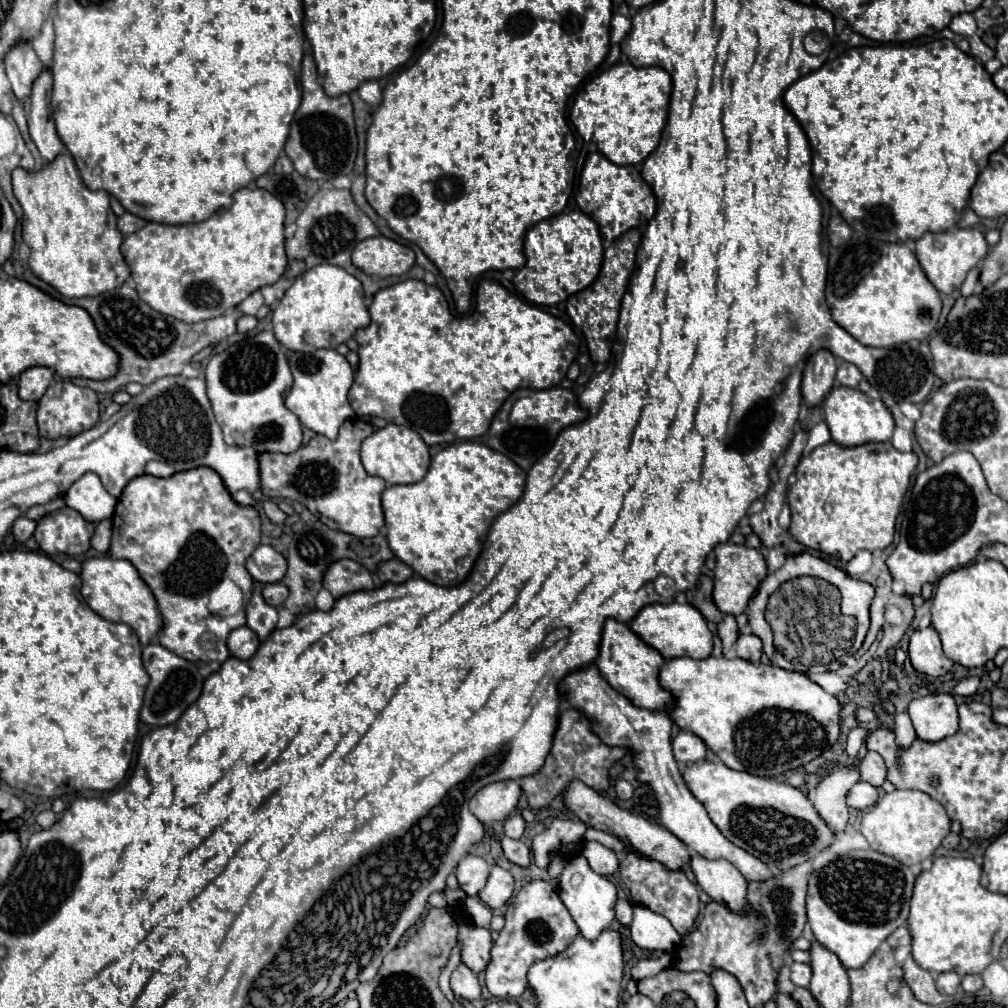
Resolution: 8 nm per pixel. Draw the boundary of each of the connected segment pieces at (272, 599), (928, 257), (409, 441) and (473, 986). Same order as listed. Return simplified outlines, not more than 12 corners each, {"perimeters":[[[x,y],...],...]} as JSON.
{"perimeters":[[[283,582],[265,584],[261,594],[269,606],[277,608],[289,596]],[[949,228],[917,240],[931,284],[951,294],[989,246],[979,230]],[[397,424],[365,438],[361,462],[387,484],[415,484],[431,456]],[[465,964],[451,974],[451,990],[465,1000],[477,1000],[477,974]]]}

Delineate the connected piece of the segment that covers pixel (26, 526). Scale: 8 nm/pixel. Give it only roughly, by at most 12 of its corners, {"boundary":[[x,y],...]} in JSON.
{"boundary":[[27,516],[15,522],[13,536],[17,542],[31,538],[37,526]]}

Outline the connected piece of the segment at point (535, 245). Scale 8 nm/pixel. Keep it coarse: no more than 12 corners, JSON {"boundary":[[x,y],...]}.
{"boundary":[[573,210],[535,224],[513,284],[547,306],[593,284],[595,220]]}

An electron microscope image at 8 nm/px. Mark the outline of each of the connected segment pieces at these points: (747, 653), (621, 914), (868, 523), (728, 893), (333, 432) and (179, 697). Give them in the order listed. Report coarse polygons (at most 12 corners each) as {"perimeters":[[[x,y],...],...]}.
{"perimeters":[[[755,634],[737,638],[737,656],[757,664],[763,648]],[[619,900],[617,920],[629,928],[633,920],[633,908],[627,900]],[[891,442],[801,458],[791,536],[849,562],[893,542],[917,468]],[[691,854],[697,884],[745,912],[747,880],[727,860]],[[337,350],[287,352],[285,406],[335,440],[355,416],[353,368]],[[159,642],[143,648],[151,676],[141,722],[167,726],[201,696],[197,666]]]}

